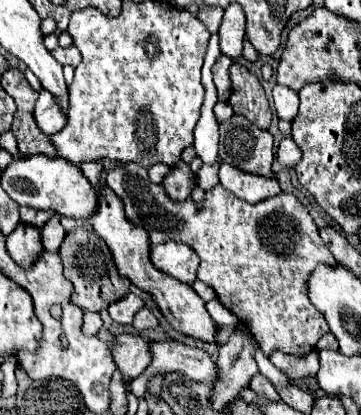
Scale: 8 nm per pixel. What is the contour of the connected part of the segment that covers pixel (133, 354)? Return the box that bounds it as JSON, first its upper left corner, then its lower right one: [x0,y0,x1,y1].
[112,333,152,381]

